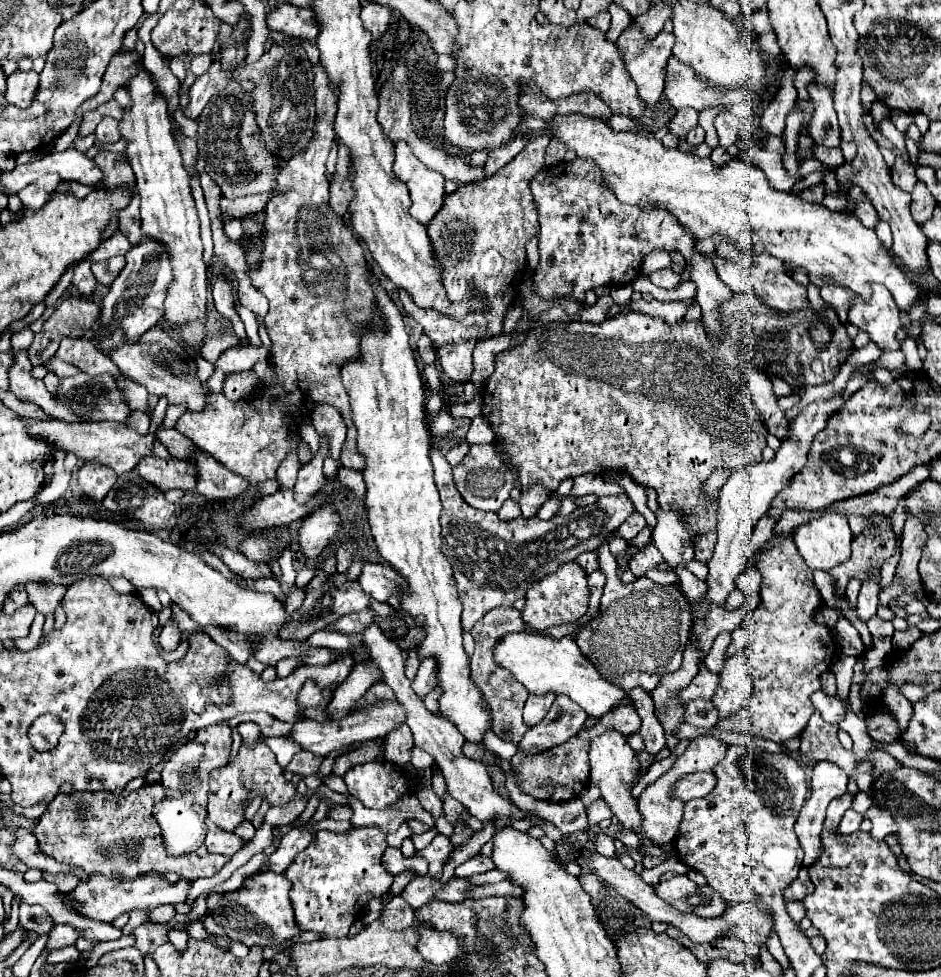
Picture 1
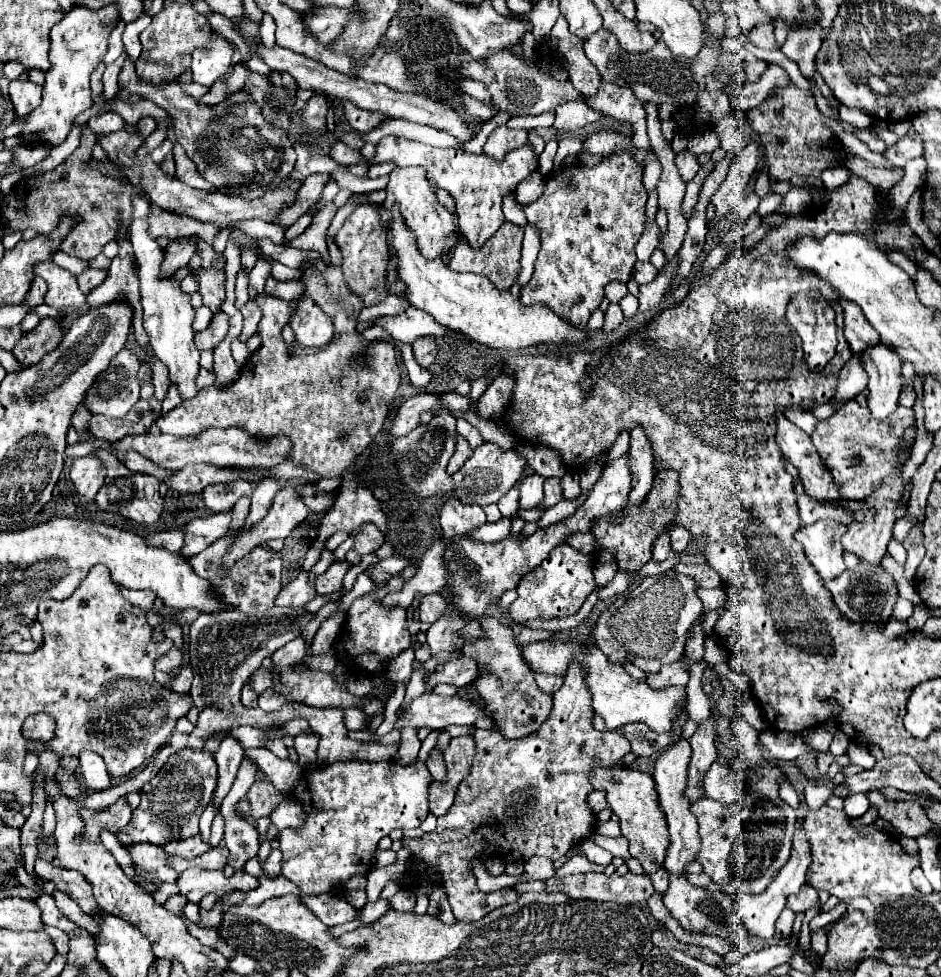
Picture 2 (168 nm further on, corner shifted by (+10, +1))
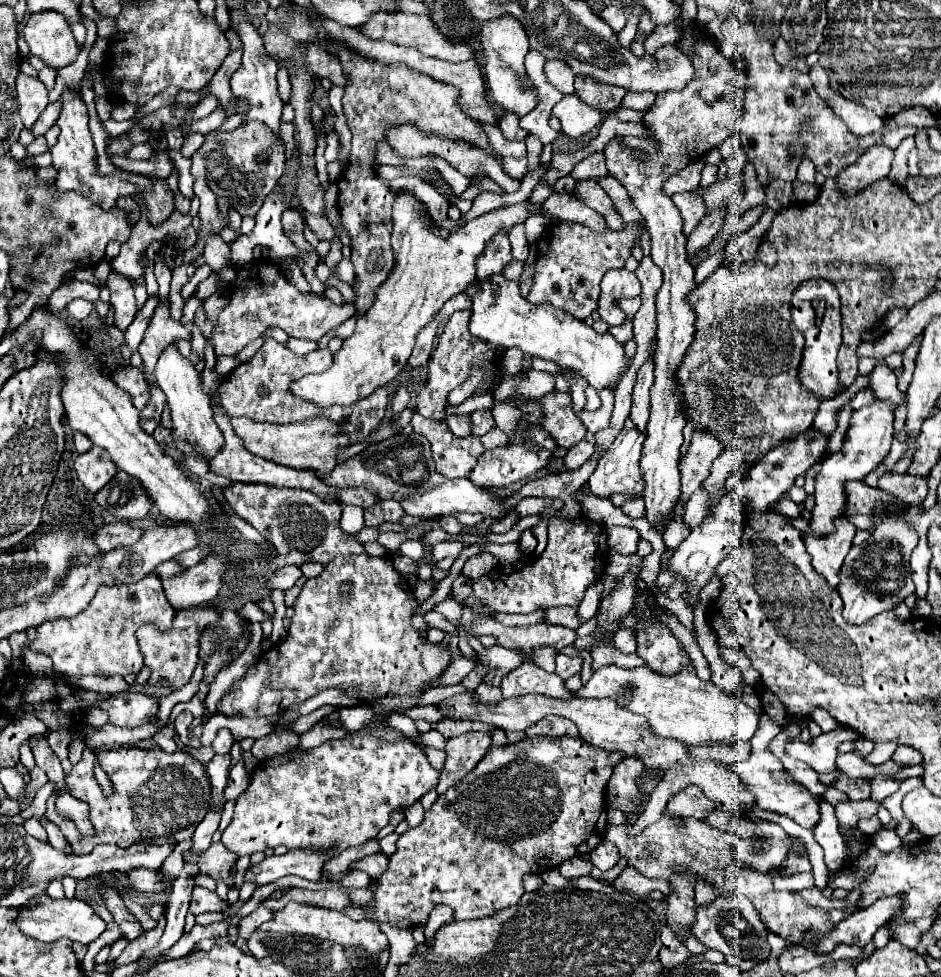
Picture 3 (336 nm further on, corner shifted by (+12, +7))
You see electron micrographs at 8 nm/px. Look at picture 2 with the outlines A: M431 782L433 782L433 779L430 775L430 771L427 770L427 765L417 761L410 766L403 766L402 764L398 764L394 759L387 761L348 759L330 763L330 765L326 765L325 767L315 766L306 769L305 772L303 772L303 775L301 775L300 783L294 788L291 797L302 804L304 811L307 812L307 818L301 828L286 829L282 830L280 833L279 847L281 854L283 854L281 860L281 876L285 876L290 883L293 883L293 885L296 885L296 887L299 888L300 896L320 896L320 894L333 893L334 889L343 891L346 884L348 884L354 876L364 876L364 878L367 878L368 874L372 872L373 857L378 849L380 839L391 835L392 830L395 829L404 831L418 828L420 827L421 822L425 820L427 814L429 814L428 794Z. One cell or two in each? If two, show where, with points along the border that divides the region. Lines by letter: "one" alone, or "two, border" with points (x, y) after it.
A: one

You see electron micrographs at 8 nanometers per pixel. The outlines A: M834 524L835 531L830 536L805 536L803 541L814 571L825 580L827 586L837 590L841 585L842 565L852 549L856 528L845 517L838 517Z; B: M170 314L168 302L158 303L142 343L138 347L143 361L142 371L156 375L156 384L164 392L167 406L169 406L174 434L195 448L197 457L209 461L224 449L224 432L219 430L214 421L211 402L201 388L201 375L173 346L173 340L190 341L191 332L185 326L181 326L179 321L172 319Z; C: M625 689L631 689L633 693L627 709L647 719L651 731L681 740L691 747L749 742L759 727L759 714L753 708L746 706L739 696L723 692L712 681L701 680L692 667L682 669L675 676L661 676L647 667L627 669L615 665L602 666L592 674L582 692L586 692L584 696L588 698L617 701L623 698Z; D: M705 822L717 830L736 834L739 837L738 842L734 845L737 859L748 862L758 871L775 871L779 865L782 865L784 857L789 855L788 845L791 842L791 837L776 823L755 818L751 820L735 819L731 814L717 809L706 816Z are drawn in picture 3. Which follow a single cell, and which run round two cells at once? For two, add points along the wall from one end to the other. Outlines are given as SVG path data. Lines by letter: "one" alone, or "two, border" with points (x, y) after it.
A: one
B: two, border (172, 343), (170, 342), (161, 352), (154, 372)
C: one
D: one

